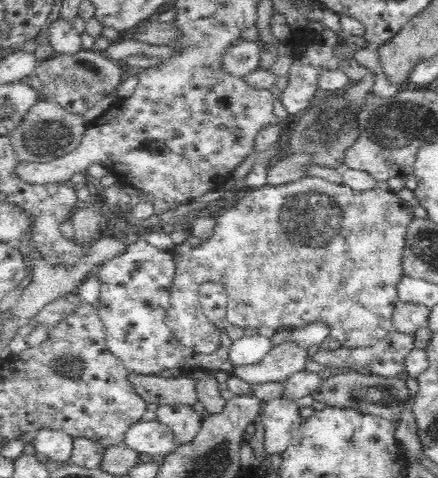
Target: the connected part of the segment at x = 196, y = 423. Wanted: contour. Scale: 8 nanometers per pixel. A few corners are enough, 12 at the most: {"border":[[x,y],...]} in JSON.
{"border":[[183,404],[159,406],[156,415],[173,426],[181,443],[201,425],[197,411]]}

